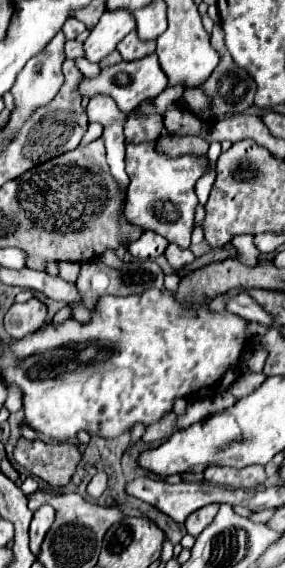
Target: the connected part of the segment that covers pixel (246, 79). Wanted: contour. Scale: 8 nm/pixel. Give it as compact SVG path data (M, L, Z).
M219 24L213 26L211 46L215 50L219 50L221 62L215 68L215 72L211 74L211 78L203 84L201 90L211 100L213 118L245 112L253 104L255 82L245 70L235 66L235 62L227 54L227 50L223 46L223 30Z

